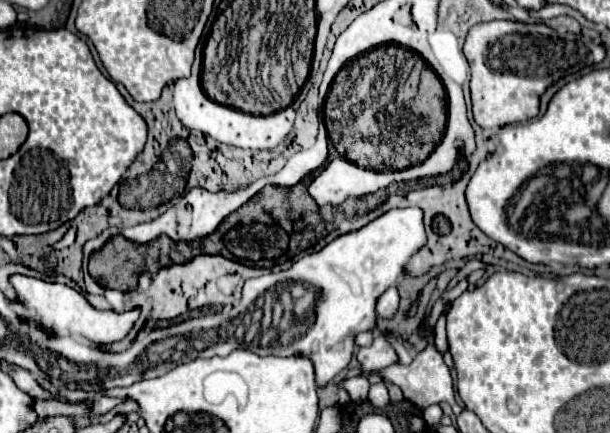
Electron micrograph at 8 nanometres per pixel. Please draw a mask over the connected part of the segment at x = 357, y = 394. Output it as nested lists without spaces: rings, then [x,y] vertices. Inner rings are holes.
[[[351,377],[351,379],[345,379],[343,383],[339,389],[345,389],[349,393],[351,401],[365,401],[367,399],[367,391],[369,391],[367,377]]]

